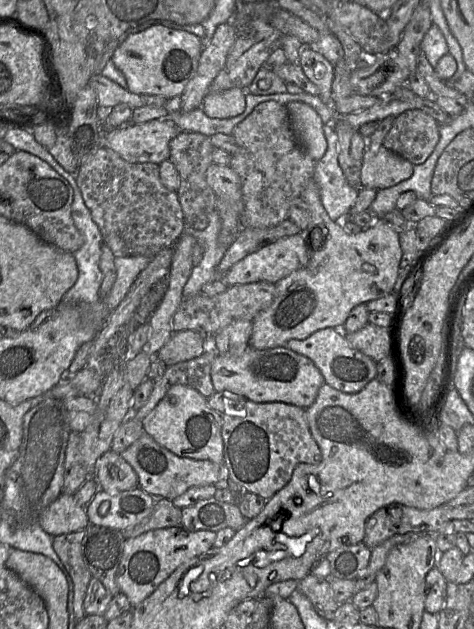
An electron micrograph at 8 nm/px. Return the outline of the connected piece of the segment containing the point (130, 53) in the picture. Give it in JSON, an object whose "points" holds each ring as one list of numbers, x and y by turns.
{"points":[[153,25,129,35,116,48,111,60,124,74,130,92,177,100,194,76,202,50,203,44,197,35,184,30]]}

